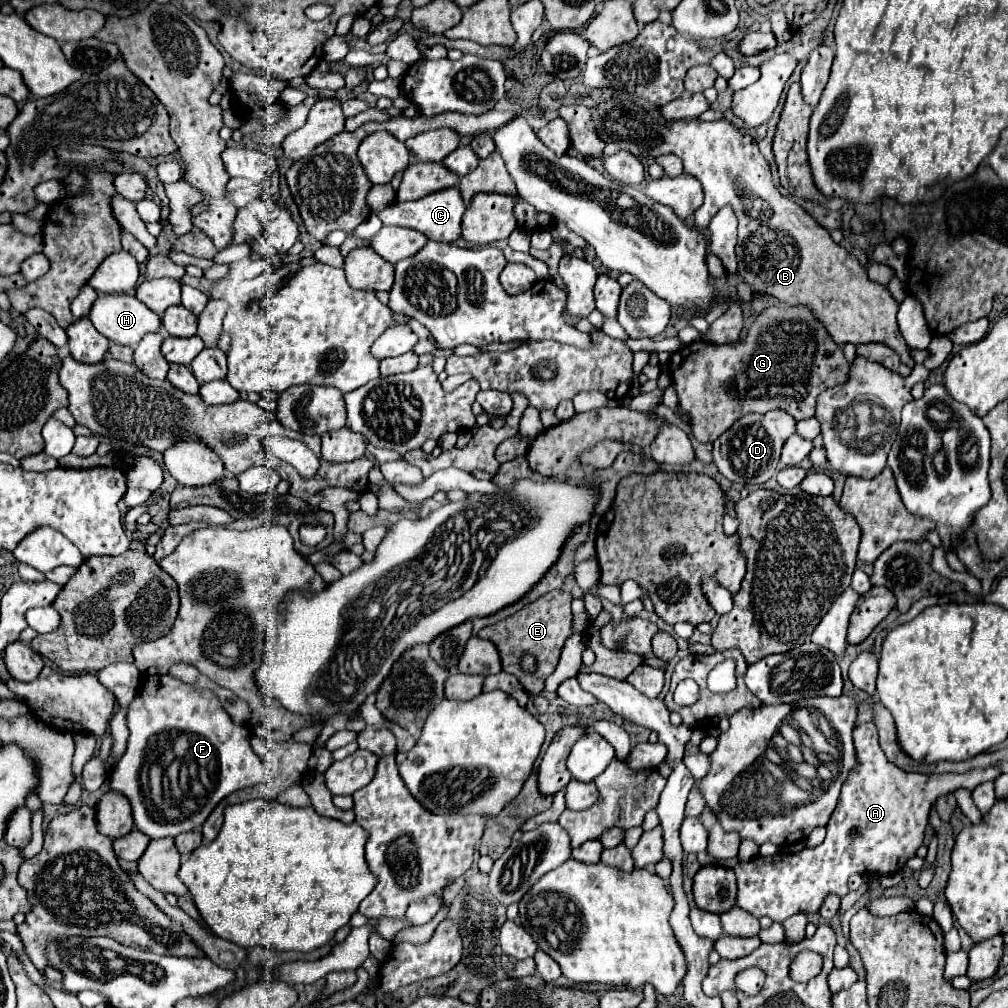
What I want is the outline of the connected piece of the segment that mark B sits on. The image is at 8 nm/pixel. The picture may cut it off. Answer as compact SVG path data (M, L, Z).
M619 91L611 99L599 103L595 107L591 119L593 119L593 125L597 129L599 139L603 139L605 143L615 143L621 149L633 153L635 157L657 159L659 155L673 153L673 155L683 159L685 173L697 177L703 185L703 191L705 191L705 203L695 213L695 223L701 231L709 225L709 221L713 219L713 215L721 207L725 207L725 205L733 207L733 213L739 219L739 243L737 243L737 263L739 265L737 265L737 273L741 275L741 279L745 283L751 285L753 291L767 293L767 295L771 295L787 305L811 307L811 311L823 321L823 325L827 327L829 335L833 337L833 341L837 345L883 343L883 345L891 347L893 351L897 351L905 365L909 365L909 367L915 365L911 359L909 345L905 343L905 339L897 327L899 303L891 297L891 293L883 285L871 281L867 277L865 269L845 267L847 251L843 251L843 247L839 247L829 237L829 231L823 229L803 207L799 207L797 203L787 199L777 189L773 175L771 175L771 169L769 169L769 163L761 155L757 141L753 139L751 133L737 129L733 123L729 123L725 119L721 119L721 121L689 119L689 121L673 121L671 125L663 123L659 117L655 119L655 115L647 109L647 101L643 101L641 97L637 99L637 95L629 95L627 91L625 93Z

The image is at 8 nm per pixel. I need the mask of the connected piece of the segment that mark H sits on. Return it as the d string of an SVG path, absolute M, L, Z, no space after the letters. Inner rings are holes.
M99 293L95 303L93 303L93 307L91 307L89 319L95 325L95 329L101 335L105 335L109 341L113 341L117 345L127 345L127 347L135 347L143 339L143 335L161 329L161 317L157 313L147 309L133 295L123 295L123 293L121 295Z

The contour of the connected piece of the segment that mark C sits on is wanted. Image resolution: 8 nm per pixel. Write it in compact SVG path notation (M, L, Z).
M449 187L443 191L437 191L433 195L427 195L423 199L415 201L395 201L389 207L385 207L377 217L385 225L399 225L399 227L409 227L417 229L423 235L427 235L431 241L441 241L441 243L453 243L461 237L461 217L465 213L465 203L457 187Z

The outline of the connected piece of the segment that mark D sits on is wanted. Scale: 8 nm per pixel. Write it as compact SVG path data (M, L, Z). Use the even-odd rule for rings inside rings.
M785 411L743 415L737 423L731 425L729 431L725 431L713 443L713 461L717 469L733 483L761 485L777 475L781 449L793 433L795 433L795 419L789 417Z

